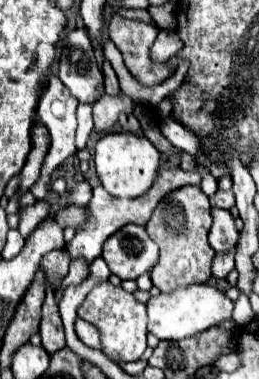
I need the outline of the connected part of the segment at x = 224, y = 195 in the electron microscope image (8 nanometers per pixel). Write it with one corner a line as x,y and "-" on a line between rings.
218,189
216,195
210,199
212,207
220,207
220,209
230,209
234,207
234,193
232,191
222,191

